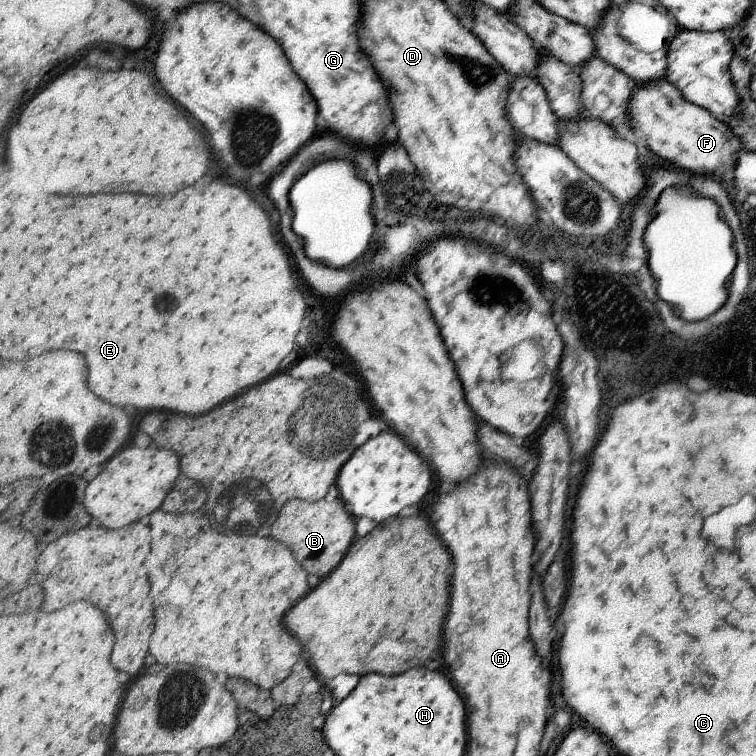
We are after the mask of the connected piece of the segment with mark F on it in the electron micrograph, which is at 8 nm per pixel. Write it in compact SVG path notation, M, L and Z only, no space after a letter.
M666 77L632 90L628 116L630 130L637 138L642 138L654 154L692 174L720 180L726 172L734 173L739 154L744 150L743 143L732 134L731 127L724 120L714 118L704 107L688 102Z

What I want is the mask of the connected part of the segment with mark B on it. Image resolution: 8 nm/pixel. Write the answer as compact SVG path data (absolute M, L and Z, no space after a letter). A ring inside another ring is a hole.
M336 498L332 502L319 500L308 502L287 500L271 524L270 536L283 542L292 551L310 576L327 577L346 556L356 539L356 521L344 510L344 504Z

